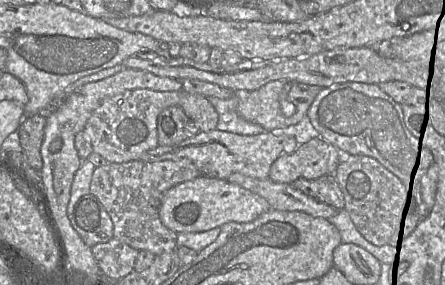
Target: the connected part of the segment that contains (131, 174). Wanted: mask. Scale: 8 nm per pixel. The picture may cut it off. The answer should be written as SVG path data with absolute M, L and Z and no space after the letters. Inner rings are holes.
M187 158L147 162L133 160L109 163L96 167L90 184L95 195L110 215L113 237L137 250L148 250L155 255L178 248L177 233L167 228L159 217L159 209L166 192L175 185L200 176L196 165Z

